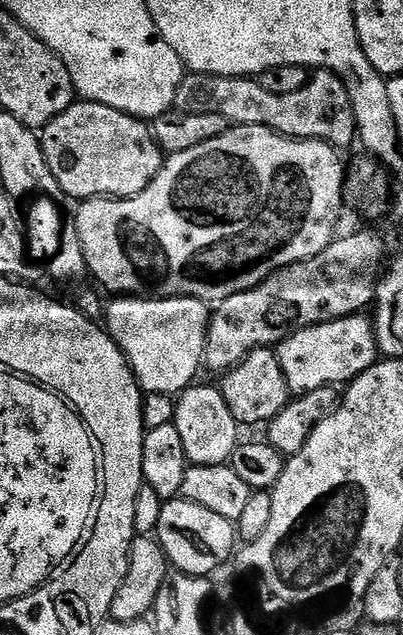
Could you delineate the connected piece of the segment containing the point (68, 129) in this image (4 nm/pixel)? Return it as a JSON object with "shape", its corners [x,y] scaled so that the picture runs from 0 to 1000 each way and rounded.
{"shape":[[[223,157],[186,161],[156,173],[156,180],[99,203],[97,213],[136,287],[146,287],[164,310],[181,318],[345,306],[365,299],[404,257],[400,231],[362,191]]]}

